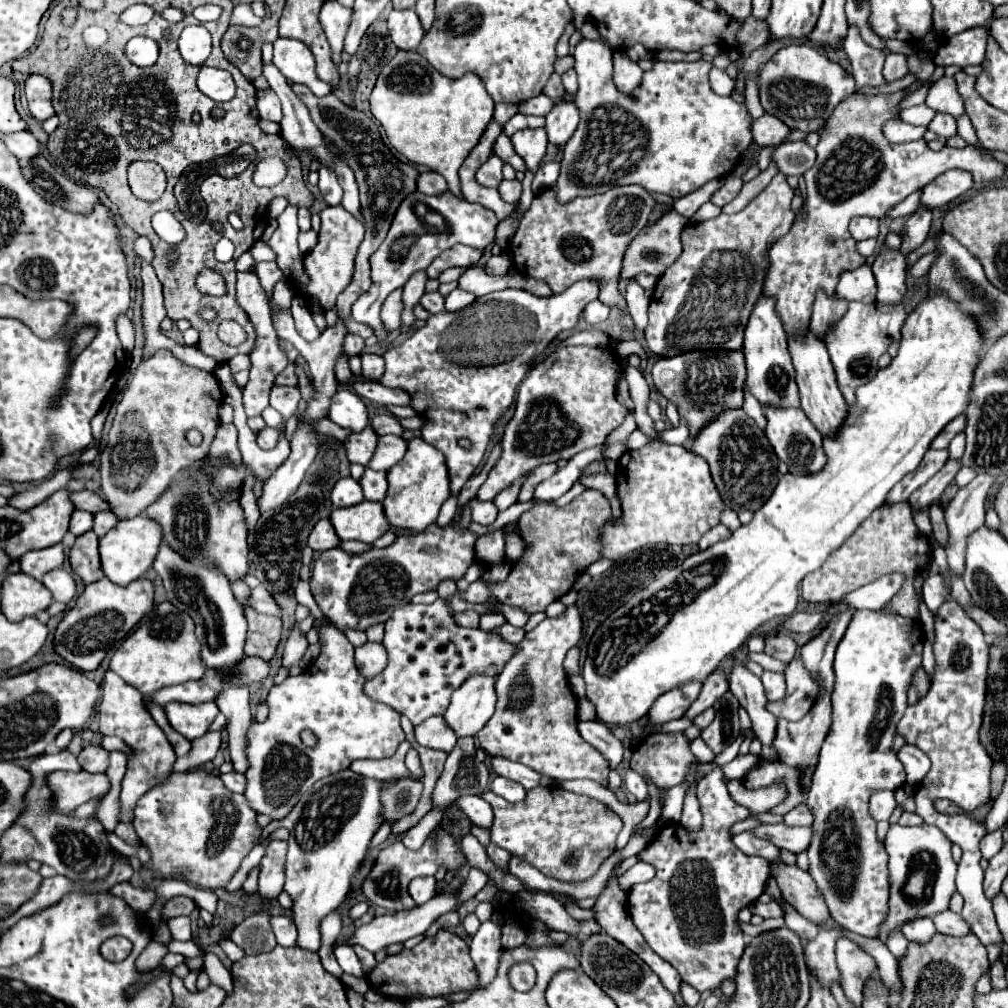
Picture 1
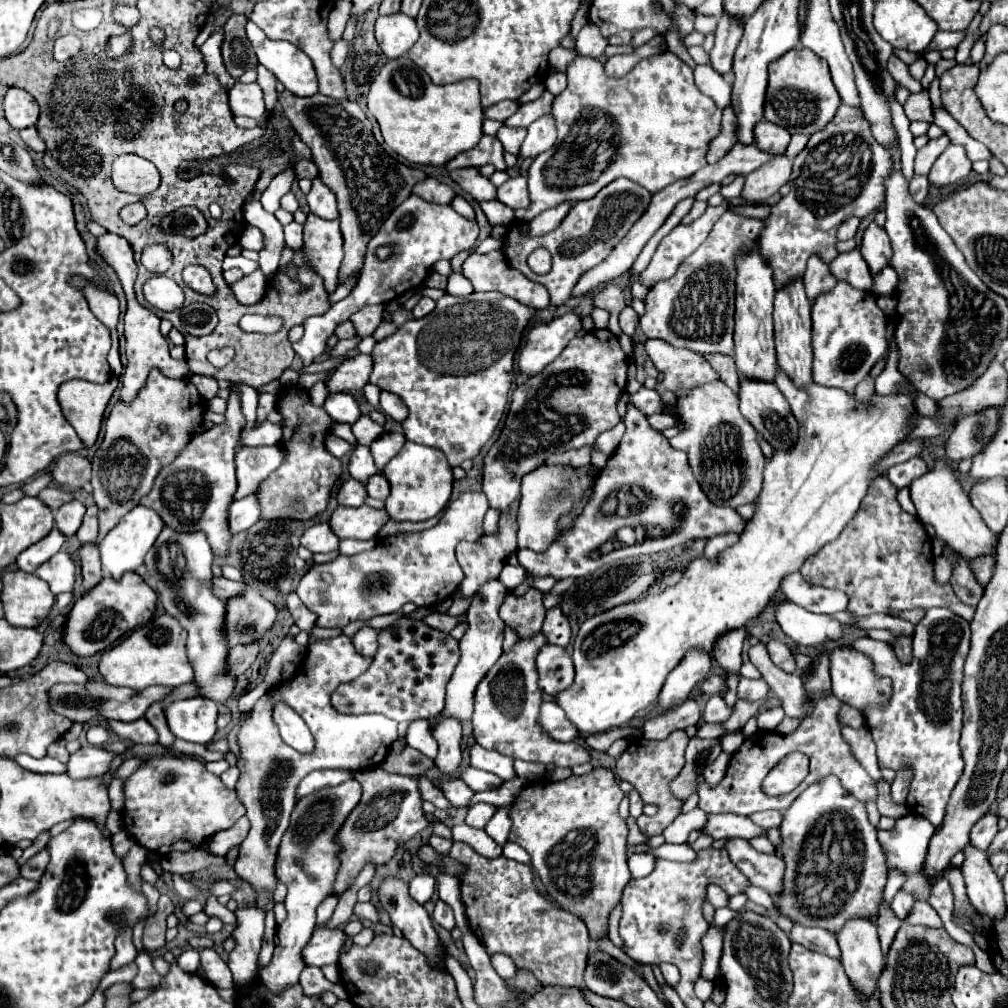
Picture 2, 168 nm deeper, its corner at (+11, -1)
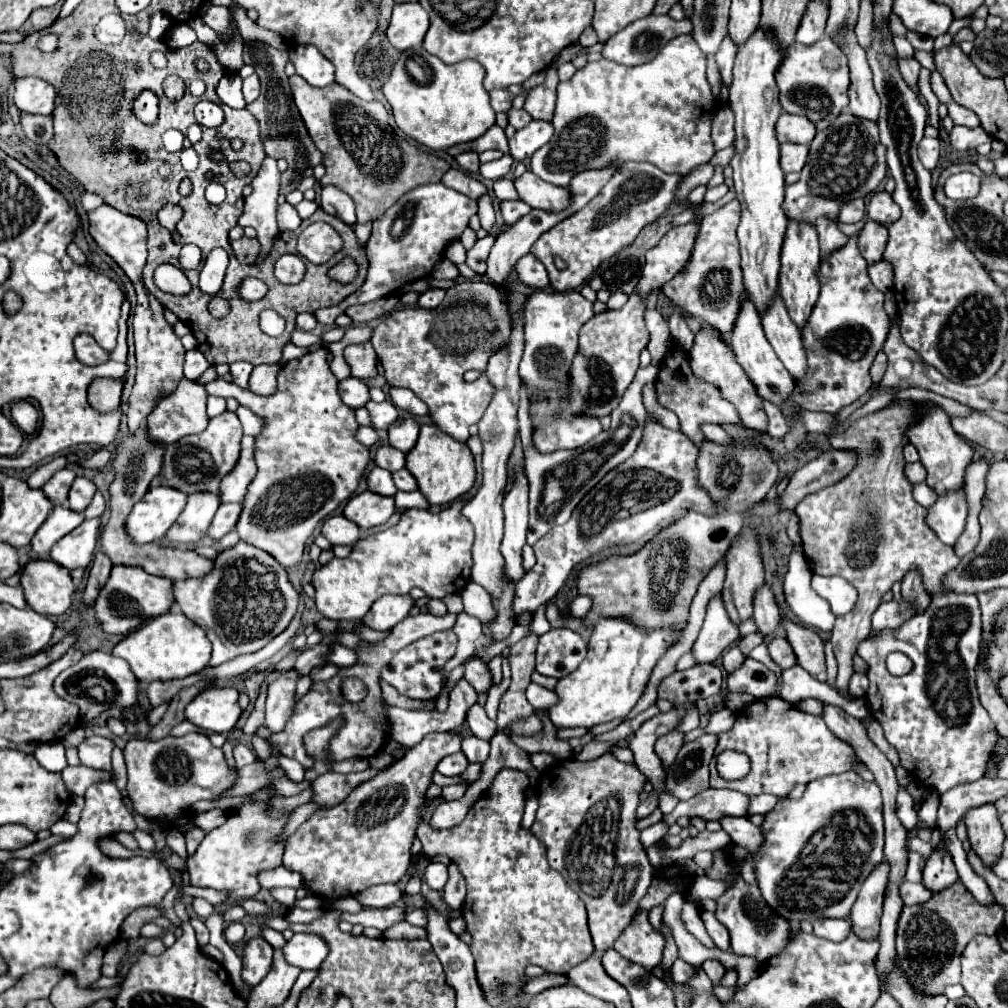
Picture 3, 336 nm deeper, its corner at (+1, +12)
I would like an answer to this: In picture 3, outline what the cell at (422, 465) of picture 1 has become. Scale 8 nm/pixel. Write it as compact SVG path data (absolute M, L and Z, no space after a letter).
M422 425L416 447L406 455L406 467L416 477L418 489L426 495L430 505L448 505L466 495L476 483L474 455L466 443L454 441L436 425Z

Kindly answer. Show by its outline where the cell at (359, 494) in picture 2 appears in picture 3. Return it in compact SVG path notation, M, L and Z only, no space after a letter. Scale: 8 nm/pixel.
M380 467L370 471L368 489L378 493L378 495L390 495L390 497L394 497L398 493L398 489L396 489L396 485L392 481L392 473L386 471L386 469L380 469Z

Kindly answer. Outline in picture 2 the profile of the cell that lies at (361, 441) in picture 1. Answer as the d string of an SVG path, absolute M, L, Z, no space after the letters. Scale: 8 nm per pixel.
M354 444L354 450L350 454L350 462L348 462L348 472L354 480L360 480L360 482L366 482L372 474L378 474L380 470L374 466L374 460L372 460L372 454L370 454L370 448L368 446L360 446L360 444Z

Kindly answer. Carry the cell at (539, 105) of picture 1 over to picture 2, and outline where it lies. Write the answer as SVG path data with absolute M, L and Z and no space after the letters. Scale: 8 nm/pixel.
M504 100L504 102L498 102L496 106L490 106L488 110L484 110L484 114L486 114L486 118L504 122L504 120L510 118L518 108L520 108L520 102L518 102L518 100Z

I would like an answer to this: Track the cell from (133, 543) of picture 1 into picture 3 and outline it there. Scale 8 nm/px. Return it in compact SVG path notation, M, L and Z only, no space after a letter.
M150 487L134 505L126 521L126 531L134 543L144 545L164 539L186 505L186 495L170 487Z

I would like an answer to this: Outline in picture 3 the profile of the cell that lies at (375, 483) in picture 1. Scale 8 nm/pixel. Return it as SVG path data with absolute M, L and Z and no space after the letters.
M400 469L400 471L392 473L392 477L394 477L394 483L396 483L396 487L398 487L400 491L416 491L416 489L418 489L418 485L416 485L416 481L414 481L414 477L410 475L408 469Z

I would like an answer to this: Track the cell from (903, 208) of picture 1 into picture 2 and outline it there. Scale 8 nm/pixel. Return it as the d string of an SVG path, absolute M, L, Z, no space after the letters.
M940 136L940 138L934 138L930 140L924 148L918 150L916 154L916 162L914 162L914 174L916 176L926 176L934 164L934 160L938 158L938 154L942 154L946 148L950 146L948 142L948 136Z

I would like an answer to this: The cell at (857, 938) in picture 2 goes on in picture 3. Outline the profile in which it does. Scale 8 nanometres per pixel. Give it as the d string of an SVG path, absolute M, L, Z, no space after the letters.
M886 859L870 877L864 881L856 903L850 911L850 921L854 925L854 931L864 937L872 939L878 935L880 929L880 915L882 915L882 901L884 901L884 889L886 889Z

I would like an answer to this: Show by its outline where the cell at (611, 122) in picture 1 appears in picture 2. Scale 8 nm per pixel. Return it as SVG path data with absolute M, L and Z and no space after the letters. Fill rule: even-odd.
M662 52L652 58L644 58L640 64L634 66L634 70L630 70L630 74L626 74L620 80L608 78L600 60L578 54L568 64L566 74L568 88L562 94L558 94L552 104L552 116L556 118L558 126L558 140L550 150L542 152L530 164L528 192L532 198L532 206L515 210L517 220L529 221L552 206L560 206L560 202L588 200L594 194L598 194L608 182L620 176L638 182L654 194L670 186L672 182L690 178L708 164L706 152L710 148L710 142L720 134L722 108L718 108L712 98L704 96L696 88L692 68L686 62L682 62L676 54ZM602 142L610 142L614 146L614 154L606 168L600 168L596 164L598 148L602 146Z

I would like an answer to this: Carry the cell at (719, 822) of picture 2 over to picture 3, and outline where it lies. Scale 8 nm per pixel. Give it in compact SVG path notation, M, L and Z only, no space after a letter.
M704 789L702 793L698 793L698 797L692 797L690 801L682 801L676 805L676 809L670 815L664 815L662 821L672 827L676 825L678 817L704 817L708 821L712 819L722 819L728 815L740 815L746 817L748 809L748 797L738 793L738 791L730 791L730 789Z

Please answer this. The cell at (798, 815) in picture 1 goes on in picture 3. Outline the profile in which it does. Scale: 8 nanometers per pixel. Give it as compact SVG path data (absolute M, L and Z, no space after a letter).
M758 795L758 797L750 797L750 813L760 813L760 815L766 815L768 811L774 809L774 805L778 803L778 797L774 795Z

